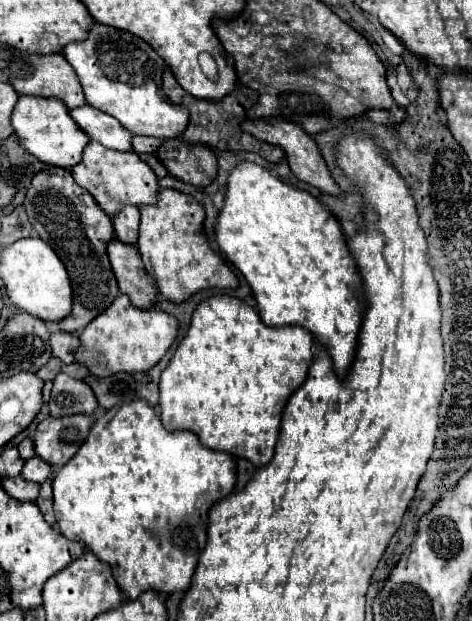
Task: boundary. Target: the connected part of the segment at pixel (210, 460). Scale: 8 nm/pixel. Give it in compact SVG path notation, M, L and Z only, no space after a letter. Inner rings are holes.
M136 398L116 406L112 418L110 414L104 420L98 418L72 460L56 472L52 480L54 514L60 532L68 540L86 544L100 560L112 566L112 574L126 598L134 600L146 590L172 594L190 588L198 556L206 546L208 510L232 492L234 482L234 456L204 448L198 436L188 430L168 432L154 408Z

